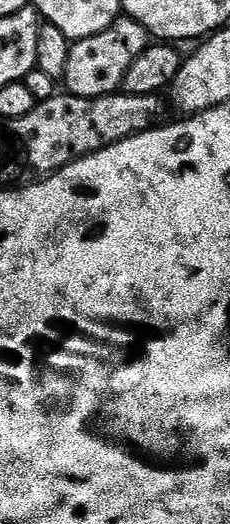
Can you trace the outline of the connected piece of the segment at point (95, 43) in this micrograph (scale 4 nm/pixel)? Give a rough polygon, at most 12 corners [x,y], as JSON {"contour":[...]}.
{"contour":[[119,19],[73,41],[61,79],[80,98],[115,95],[148,33]]}

